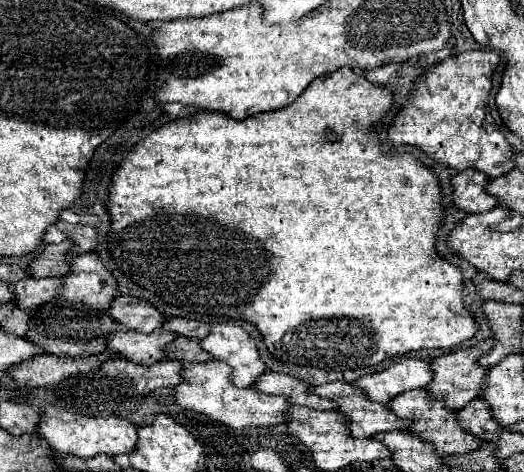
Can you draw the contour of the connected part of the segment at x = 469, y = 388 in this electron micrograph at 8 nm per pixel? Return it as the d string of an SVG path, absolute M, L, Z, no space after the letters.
M483 341L475 347L469 347L469 349L459 349L459 351L453 351L453 353L447 353L447 355L441 355L437 359L431 361L433 365L433 381L431 385L425 387L427 393L433 393L435 397L441 397L445 401L445 407L451 407L453 411L457 409L463 409L471 399L479 397L481 389L485 387L485 371L477 359L487 353L489 349L493 347L493 341Z

